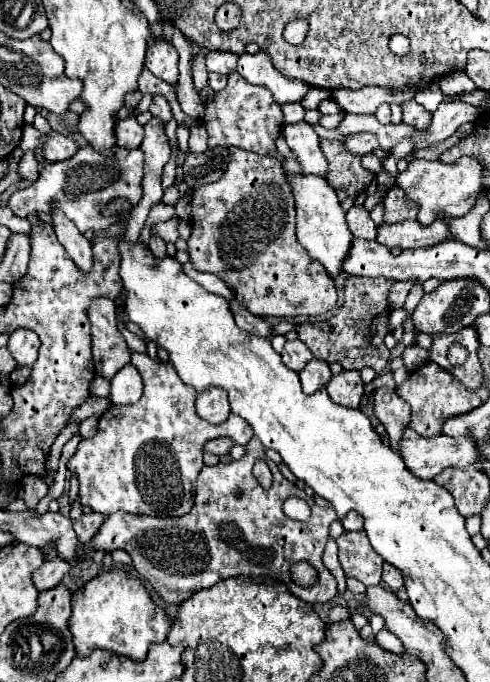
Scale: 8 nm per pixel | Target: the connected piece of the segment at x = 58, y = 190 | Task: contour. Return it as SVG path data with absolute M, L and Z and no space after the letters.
M90 144L80 148L72 158L54 162L44 166L40 172L40 178L26 190L18 190L10 198L10 208L16 216L28 218L36 216L38 212L52 212L52 208L58 208L66 212L66 216L78 226L78 230L84 234L86 230L98 232L106 230L108 226L116 224L120 218L116 216L104 216L102 206L108 206L114 198L124 198L130 204L130 210L140 202L142 196L142 178L144 178L144 152L140 148L128 150L114 146L112 148L114 158L104 156L102 152L96 152Z

